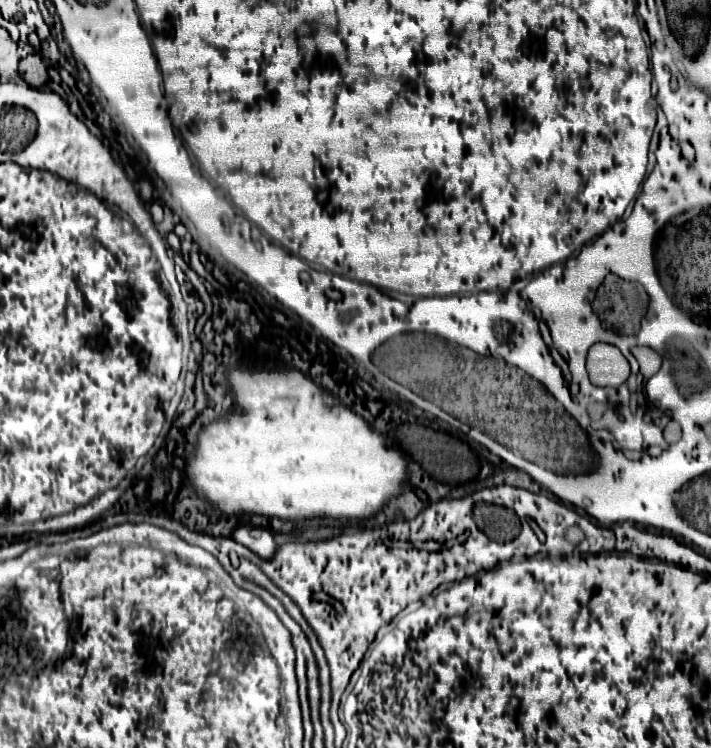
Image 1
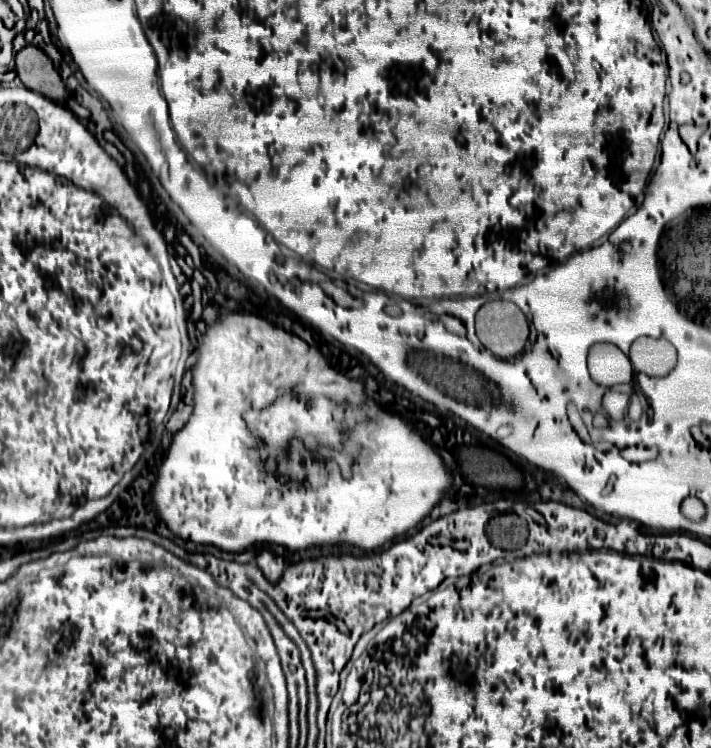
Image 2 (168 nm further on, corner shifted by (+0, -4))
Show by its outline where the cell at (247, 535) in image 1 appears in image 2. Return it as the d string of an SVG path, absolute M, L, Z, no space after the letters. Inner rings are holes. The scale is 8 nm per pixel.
M260 550L260 554L256 556L256 564L270 582L278 582L284 572L284 560L280 556L276 558L276 554L272 554L270 550Z

